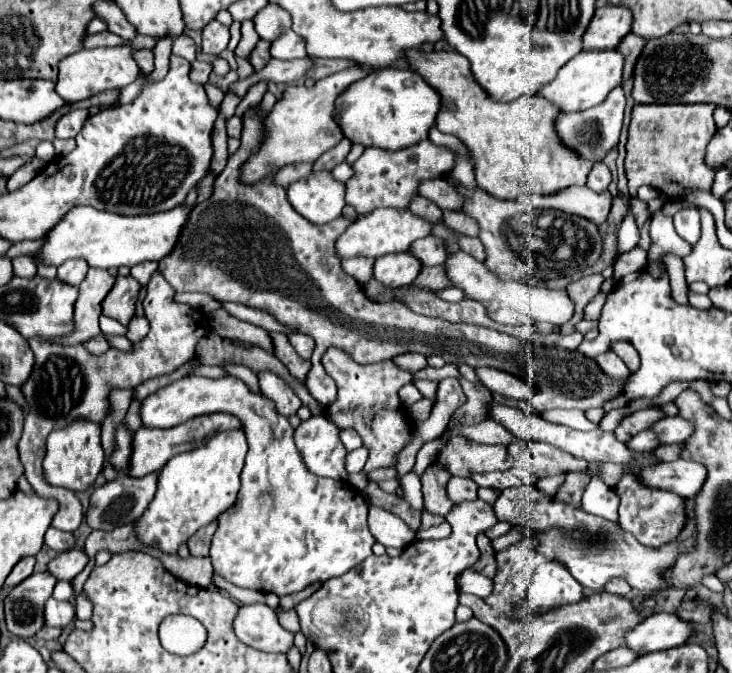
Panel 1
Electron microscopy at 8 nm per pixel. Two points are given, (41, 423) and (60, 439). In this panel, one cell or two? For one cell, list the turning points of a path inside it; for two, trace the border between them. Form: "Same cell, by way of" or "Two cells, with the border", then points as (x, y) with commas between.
Two cells, with the border (45, 476), (43, 462), (48, 435), (56, 429), (66, 427), (68, 423), (76, 419), (91, 419), (96, 423)

